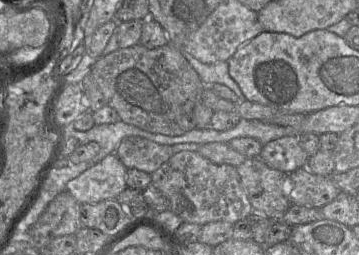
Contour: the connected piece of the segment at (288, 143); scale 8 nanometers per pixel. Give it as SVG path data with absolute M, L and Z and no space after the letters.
M296 134L282 136L265 144L259 154L269 167L290 174L305 167L308 153L301 147Z

